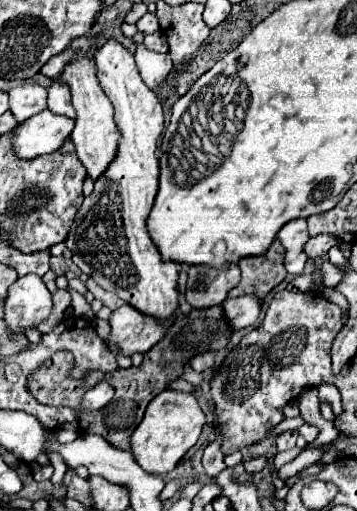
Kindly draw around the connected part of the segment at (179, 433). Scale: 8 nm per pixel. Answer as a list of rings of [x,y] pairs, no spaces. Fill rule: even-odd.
[[[165,389],[149,403],[143,421],[133,431],[131,453],[147,473],[155,475],[169,473],[177,467],[177,463],[185,457],[185,453],[199,441],[203,425],[205,425],[205,413],[201,411],[193,393],[187,395],[173,389]]]

